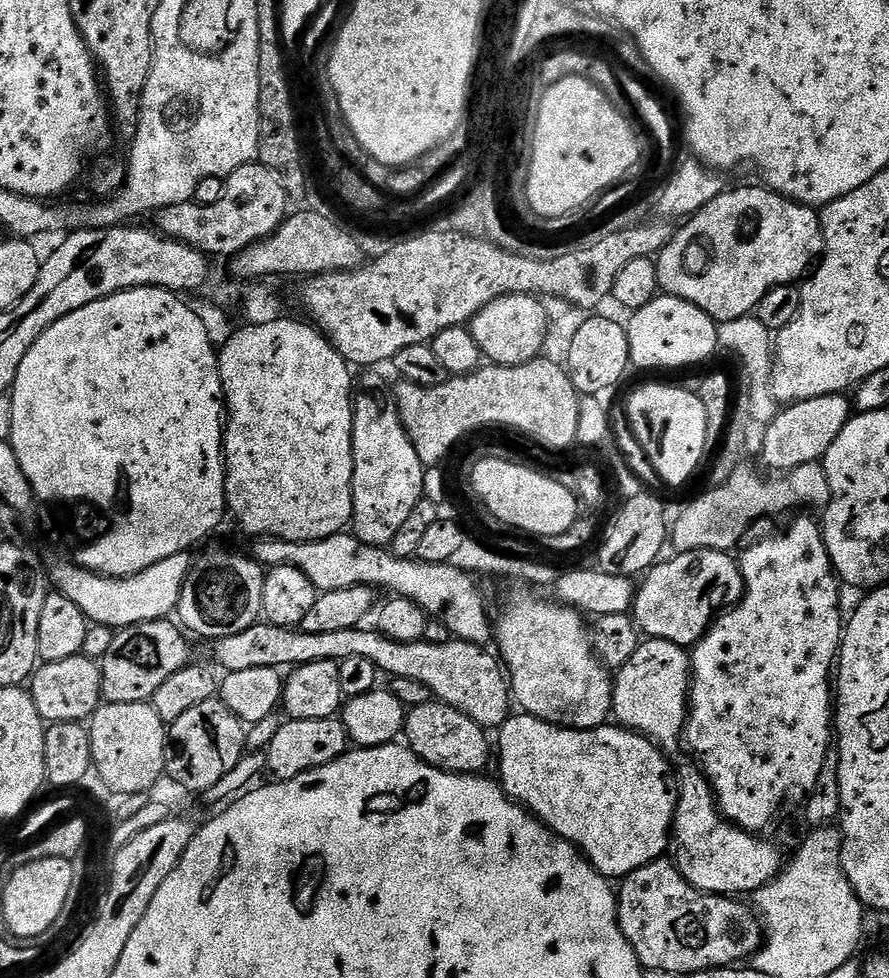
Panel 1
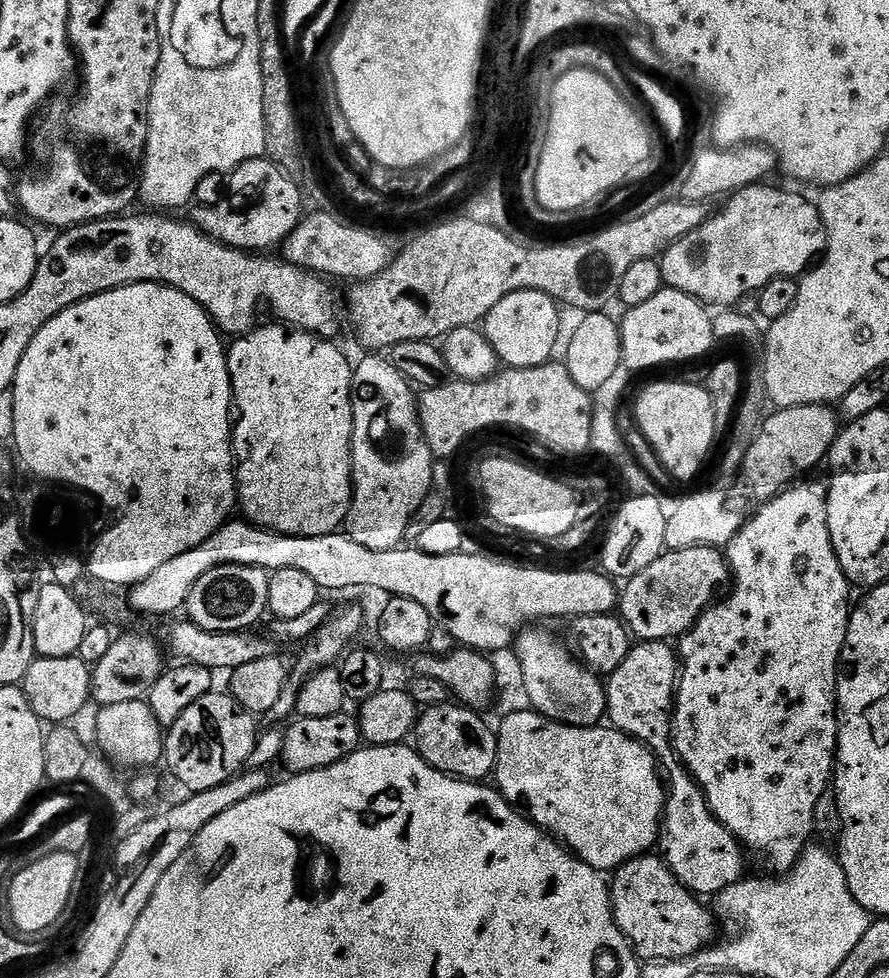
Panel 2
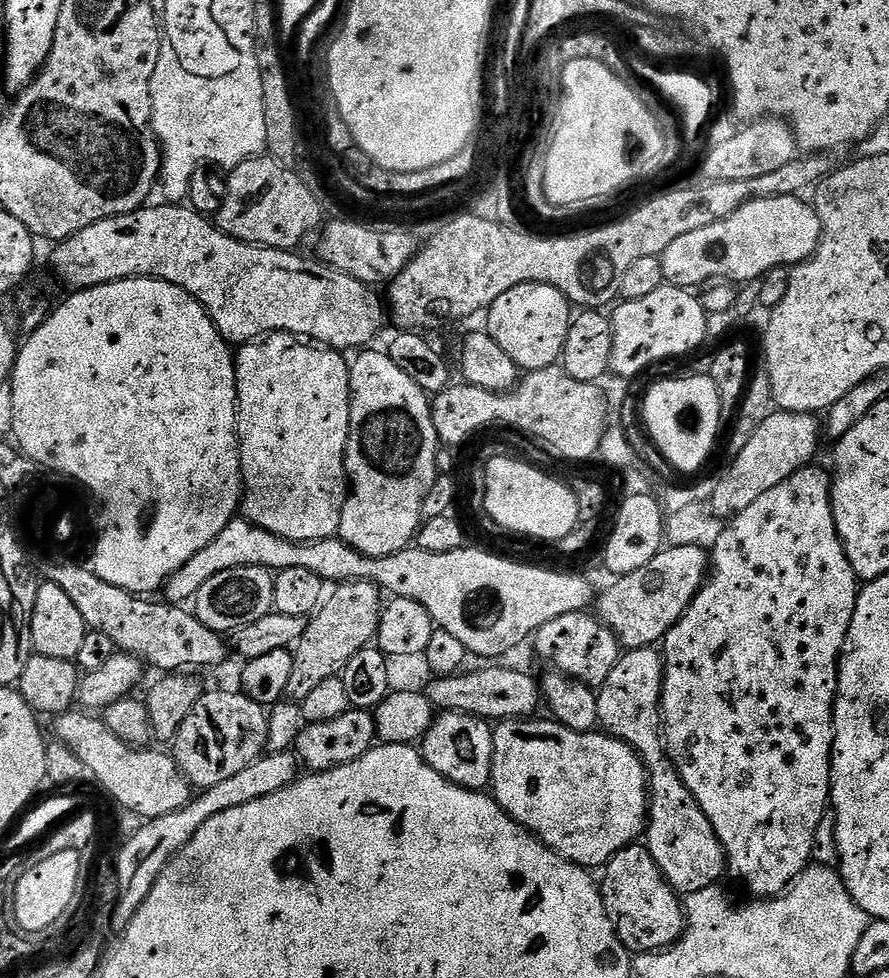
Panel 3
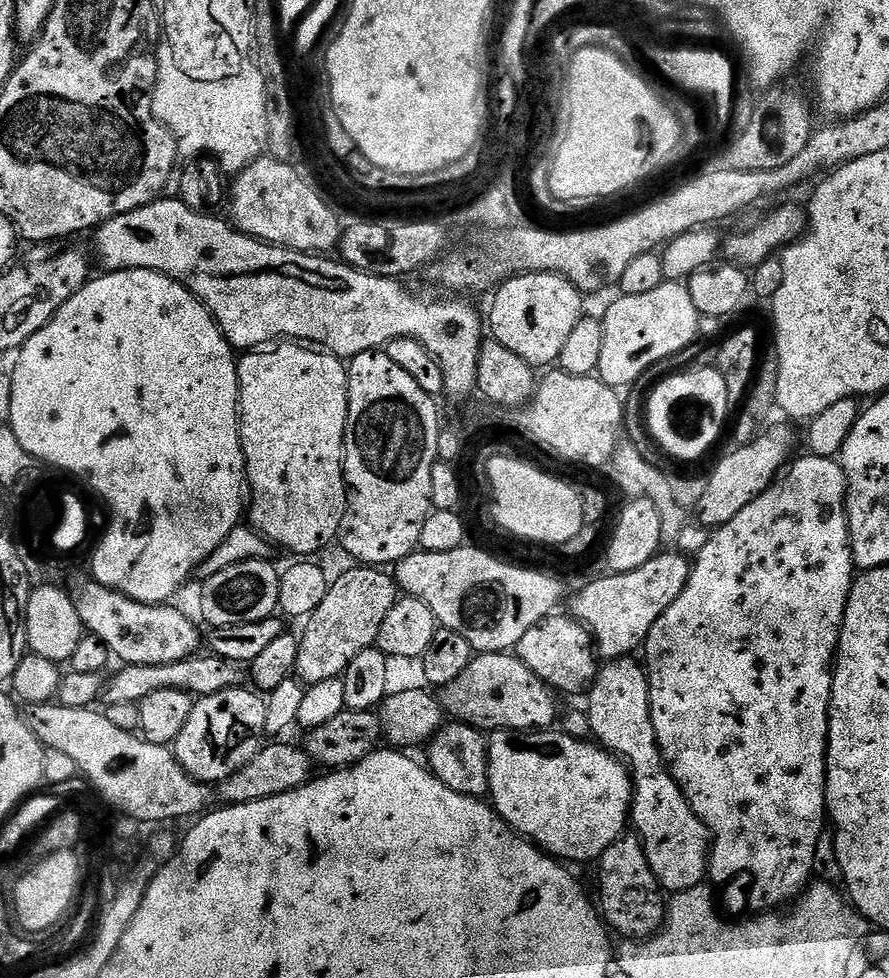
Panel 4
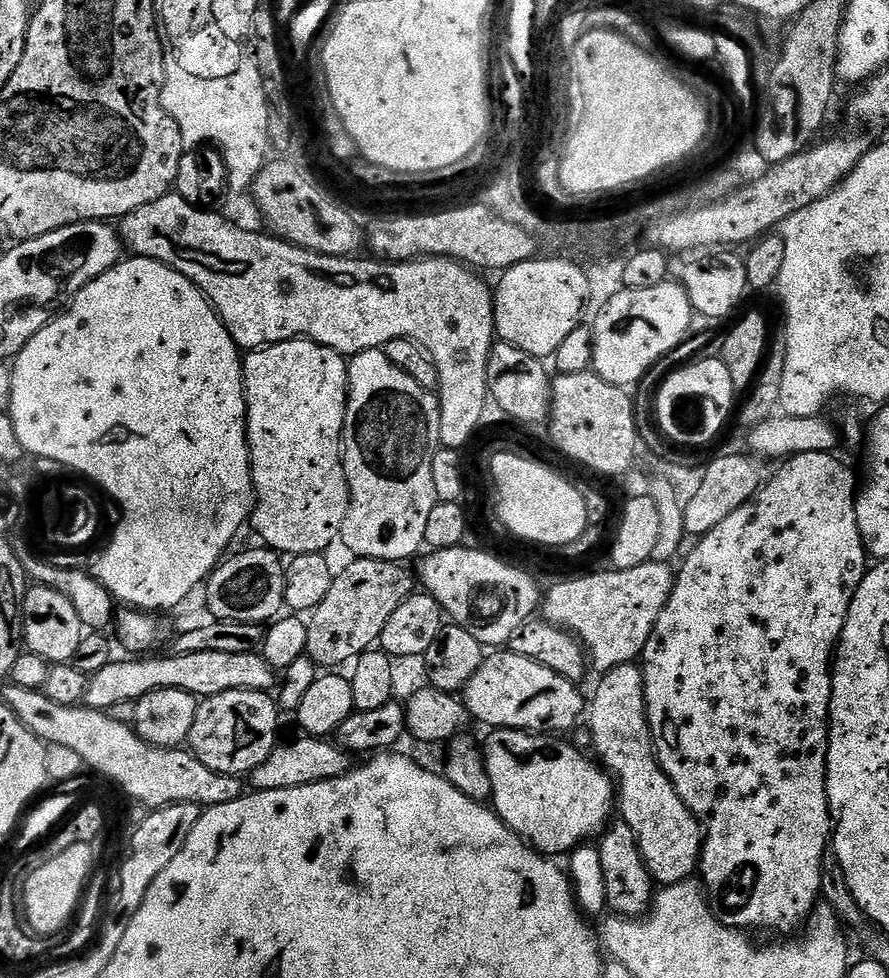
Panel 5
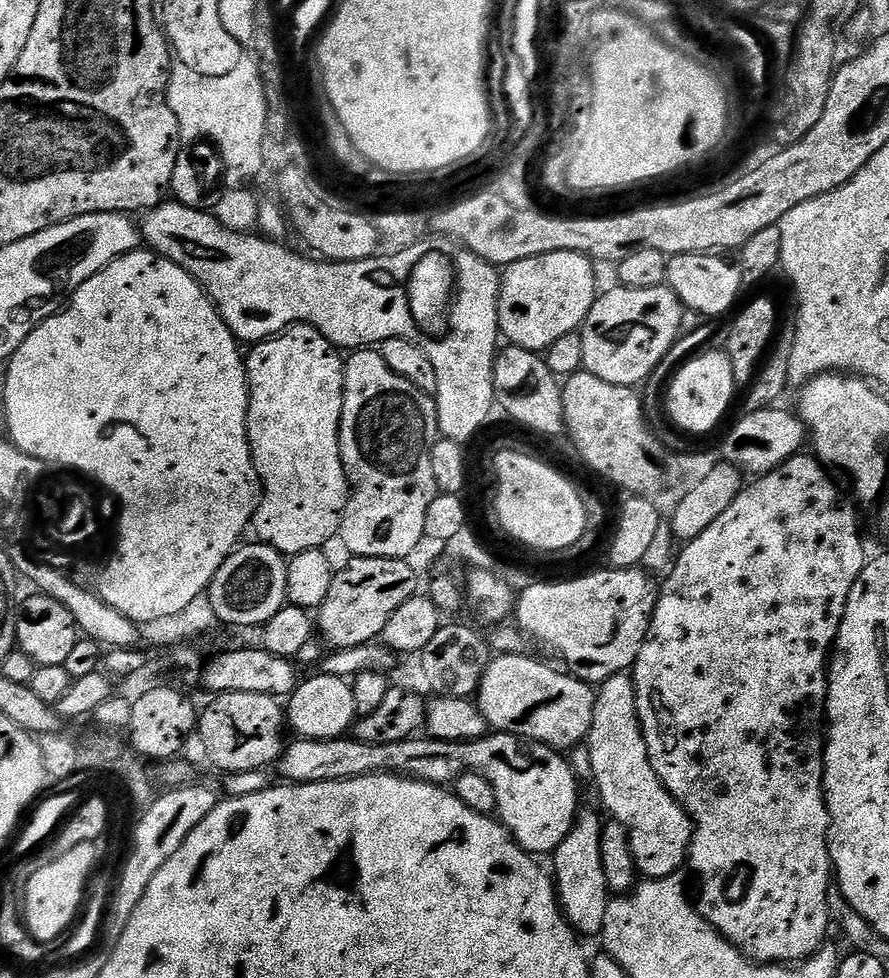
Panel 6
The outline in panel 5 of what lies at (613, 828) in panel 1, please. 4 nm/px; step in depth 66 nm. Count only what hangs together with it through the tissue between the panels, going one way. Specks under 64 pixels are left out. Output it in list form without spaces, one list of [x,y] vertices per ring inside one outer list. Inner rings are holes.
[[[497,728],[487,735],[488,741],[483,741],[482,751],[490,774],[494,811],[503,818],[506,826],[510,826],[510,830],[517,832],[537,852],[549,858],[560,858],[563,852],[564,856],[581,845],[595,841],[608,827],[614,816],[618,793],[611,775],[595,759],[580,752],[567,739],[552,734]]]

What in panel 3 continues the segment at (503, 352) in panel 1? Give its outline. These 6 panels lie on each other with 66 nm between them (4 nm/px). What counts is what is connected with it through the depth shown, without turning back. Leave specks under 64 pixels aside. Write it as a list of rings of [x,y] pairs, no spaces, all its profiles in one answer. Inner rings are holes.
[[[523,284],[502,294],[486,310],[486,331],[525,373],[551,368],[563,357],[566,334],[574,319],[573,305],[554,286]]]

